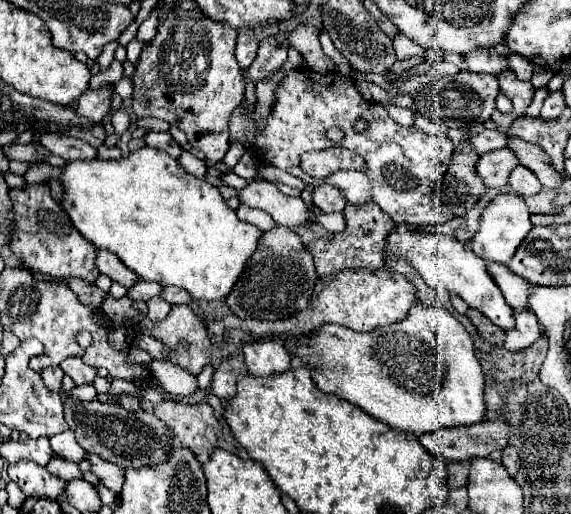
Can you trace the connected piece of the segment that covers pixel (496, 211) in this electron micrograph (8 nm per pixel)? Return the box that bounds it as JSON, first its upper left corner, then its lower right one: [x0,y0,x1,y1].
[471,194,533,264]

